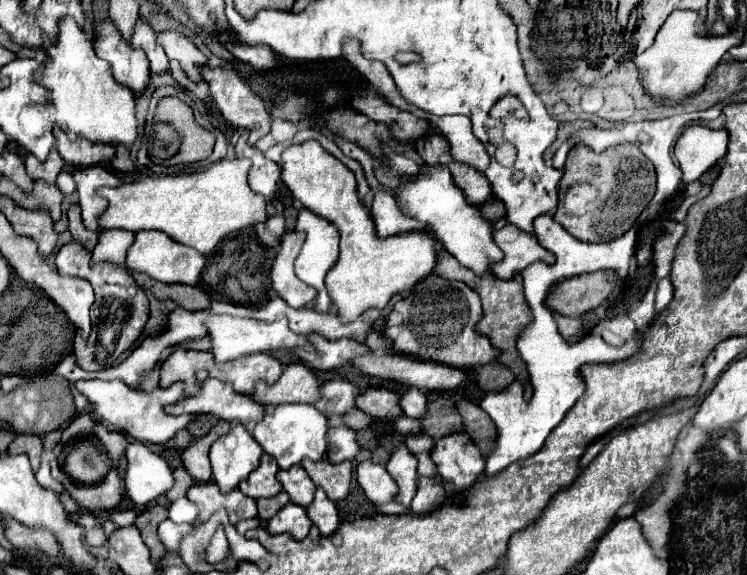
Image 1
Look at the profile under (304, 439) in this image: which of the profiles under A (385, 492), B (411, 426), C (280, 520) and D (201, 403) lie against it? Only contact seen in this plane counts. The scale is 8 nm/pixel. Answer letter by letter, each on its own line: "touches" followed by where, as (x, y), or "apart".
A: apart
B: apart
C: apart
D: touches (260, 418)

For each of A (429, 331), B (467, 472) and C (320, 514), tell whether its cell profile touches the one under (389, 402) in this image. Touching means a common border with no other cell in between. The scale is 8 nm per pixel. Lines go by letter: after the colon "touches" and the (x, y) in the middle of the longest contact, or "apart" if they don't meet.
A: apart
B: apart
C: apart

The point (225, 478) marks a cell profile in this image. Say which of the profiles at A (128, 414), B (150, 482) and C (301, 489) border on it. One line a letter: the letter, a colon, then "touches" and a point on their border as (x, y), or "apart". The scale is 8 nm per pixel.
A: apart
B: apart
C: apart

